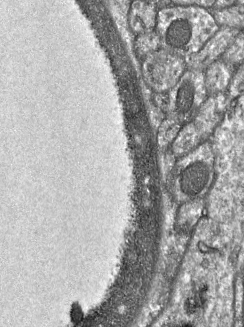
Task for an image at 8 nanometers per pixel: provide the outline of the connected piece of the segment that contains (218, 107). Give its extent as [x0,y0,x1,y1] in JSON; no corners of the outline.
[193,92,227,141]

